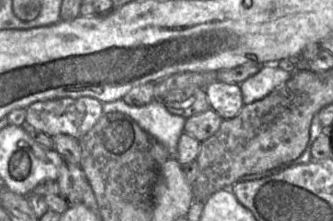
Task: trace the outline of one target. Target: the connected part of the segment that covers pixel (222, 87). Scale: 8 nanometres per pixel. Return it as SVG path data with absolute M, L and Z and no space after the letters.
M214 81L205 88L205 92L210 108L223 119L237 116L245 105L240 85L237 83Z

